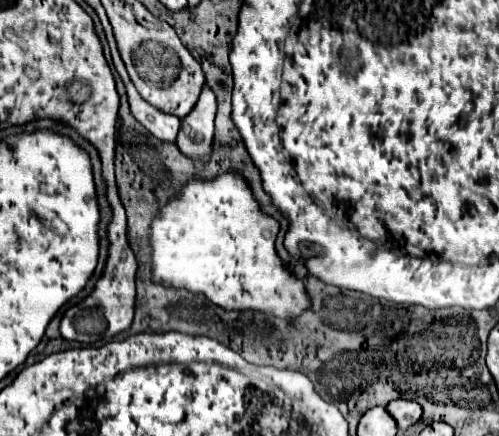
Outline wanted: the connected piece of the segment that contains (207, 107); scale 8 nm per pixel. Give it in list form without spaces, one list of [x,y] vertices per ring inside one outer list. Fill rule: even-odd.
[[[204,86],[204,92],[200,92],[196,108],[192,108],[192,112],[188,112],[188,116],[180,120],[176,144],[186,156],[204,160],[208,158],[214,136],[214,114],[216,114],[216,96],[208,86]]]

